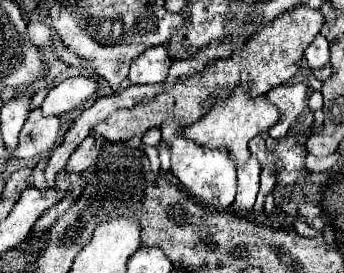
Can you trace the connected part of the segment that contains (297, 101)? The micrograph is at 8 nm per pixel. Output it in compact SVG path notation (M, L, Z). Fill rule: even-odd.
M293 84L293 86L279 86L273 88L267 94L267 100L277 106L280 118L279 124L273 126L267 134L273 140L283 138L291 126L295 124L307 104L307 86L305 84Z

